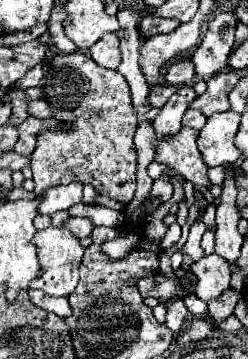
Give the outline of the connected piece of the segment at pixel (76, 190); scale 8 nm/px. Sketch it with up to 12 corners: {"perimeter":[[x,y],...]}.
{"perimeter":[[53,186],[43,196],[39,214],[53,214],[79,204],[83,186]]}

